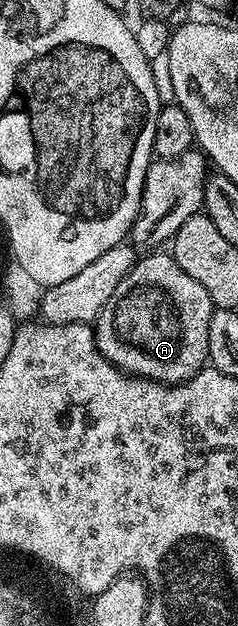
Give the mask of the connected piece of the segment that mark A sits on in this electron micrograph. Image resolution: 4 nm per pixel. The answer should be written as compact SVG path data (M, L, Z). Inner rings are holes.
M151 251L136 260L135 265L121 279L117 291L109 295L109 303L93 322L95 342L118 369L133 377L144 377L150 381L159 381L162 385L179 385L195 377L208 364L207 348L209 347L209 319L213 306L209 299L209 291L197 283L197 279L185 275L181 267L177 267L175 258L167 251Z

